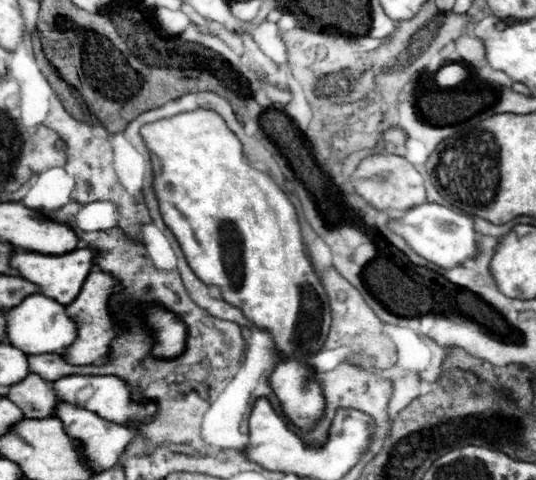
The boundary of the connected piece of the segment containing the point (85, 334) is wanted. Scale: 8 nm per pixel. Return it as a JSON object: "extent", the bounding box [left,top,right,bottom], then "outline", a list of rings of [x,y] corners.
{"extent":[63,269,119,365],"outline":[[[95,269],[87,275],[79,295],[65,307],[67,317],[71,317],[77,323],[77,339],[63,353],[65,361],[69,361],[71,365],[89,365],[89,363],[101,365],[107,361],[109,343],[117,335],[117,329],[115,329],[115,325],[107,313],[107,299],[115,289],[119,289],[117,281],[109,273]]]}

